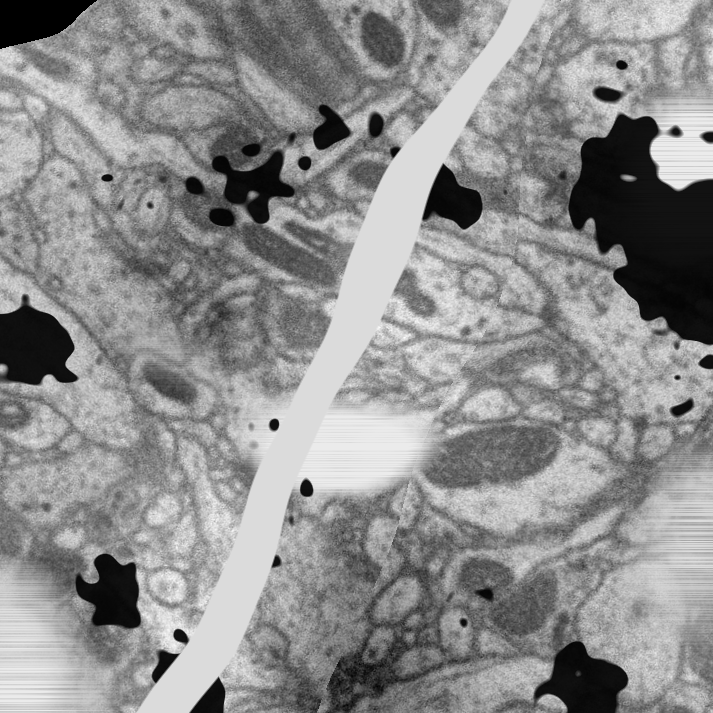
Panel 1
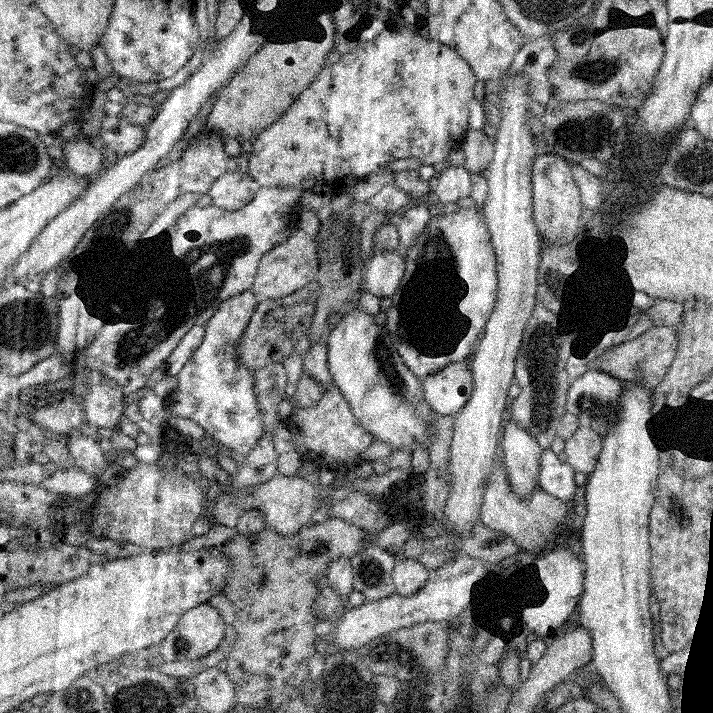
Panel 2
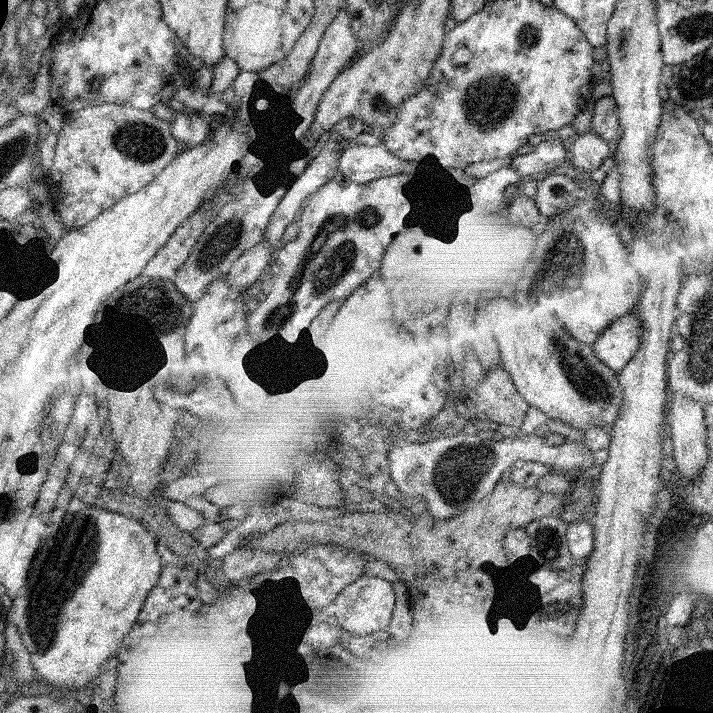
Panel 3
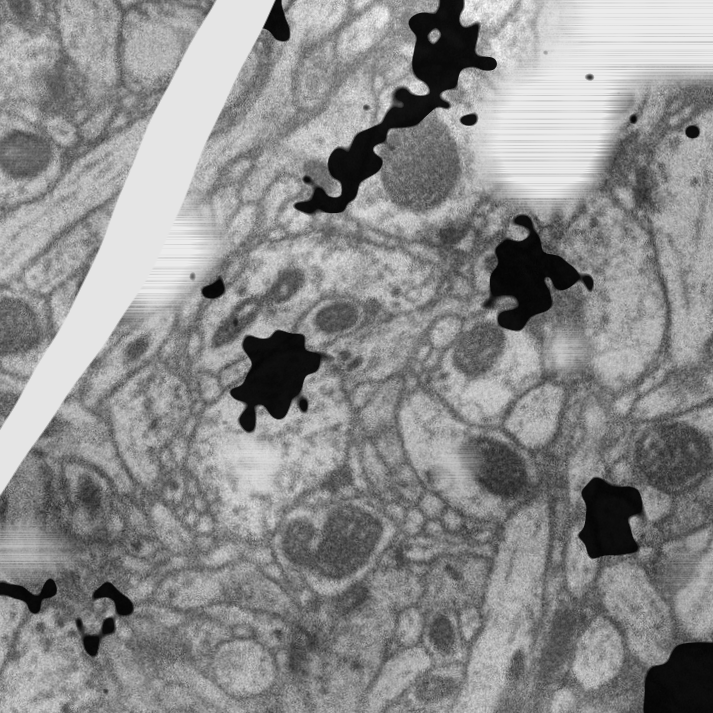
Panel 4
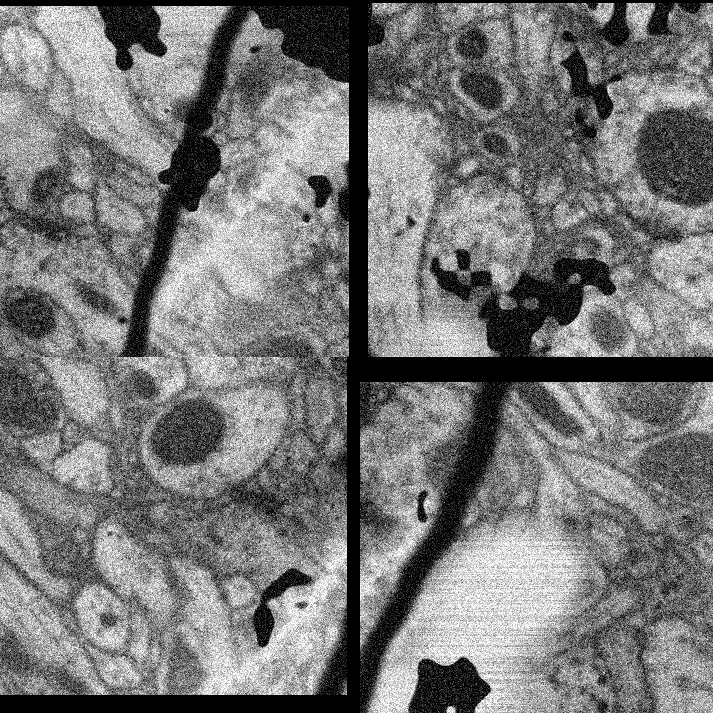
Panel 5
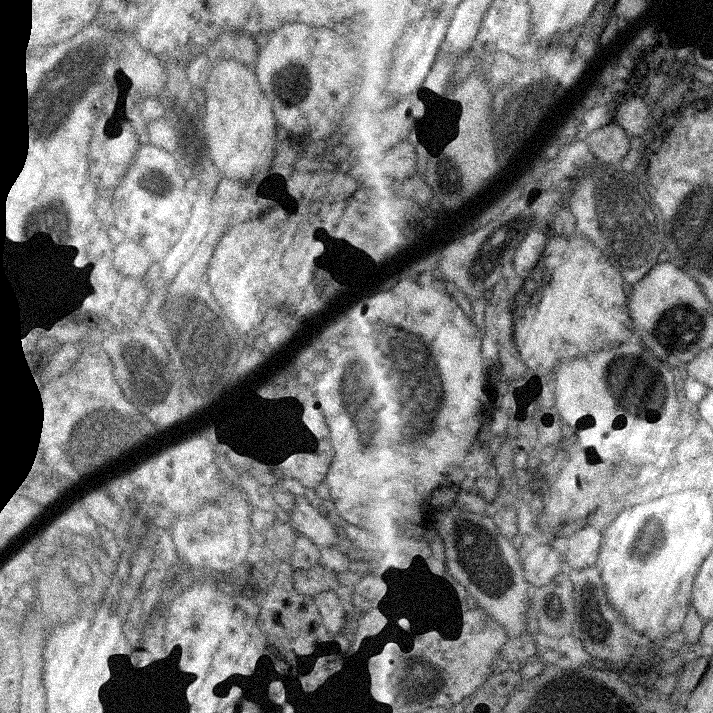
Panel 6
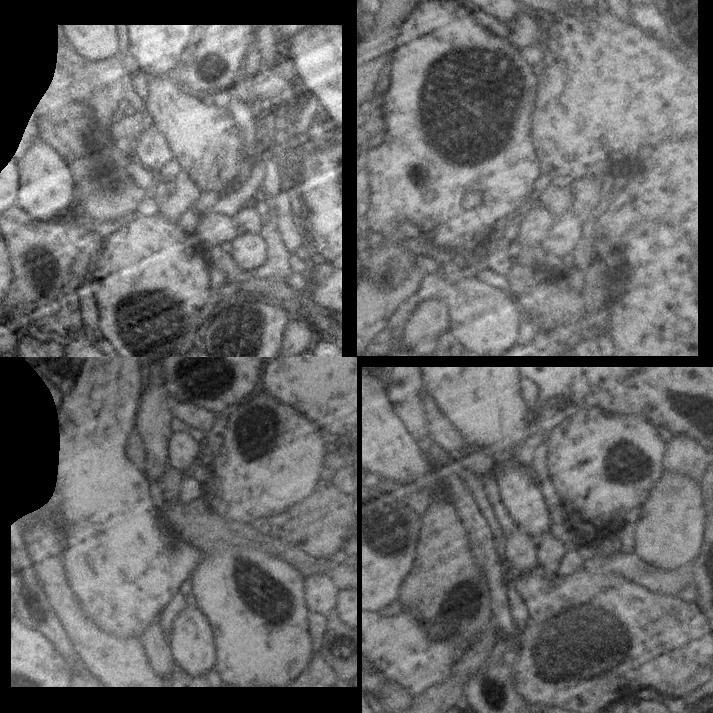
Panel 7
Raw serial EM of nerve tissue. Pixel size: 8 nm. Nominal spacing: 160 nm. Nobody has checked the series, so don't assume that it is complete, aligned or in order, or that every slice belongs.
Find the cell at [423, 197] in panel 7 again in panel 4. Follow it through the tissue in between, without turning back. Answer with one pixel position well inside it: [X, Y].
[279, 430]

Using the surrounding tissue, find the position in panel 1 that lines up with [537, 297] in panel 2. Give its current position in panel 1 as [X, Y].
[522, 558]

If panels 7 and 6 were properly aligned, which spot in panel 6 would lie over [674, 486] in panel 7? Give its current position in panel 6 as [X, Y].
[239, 106]

